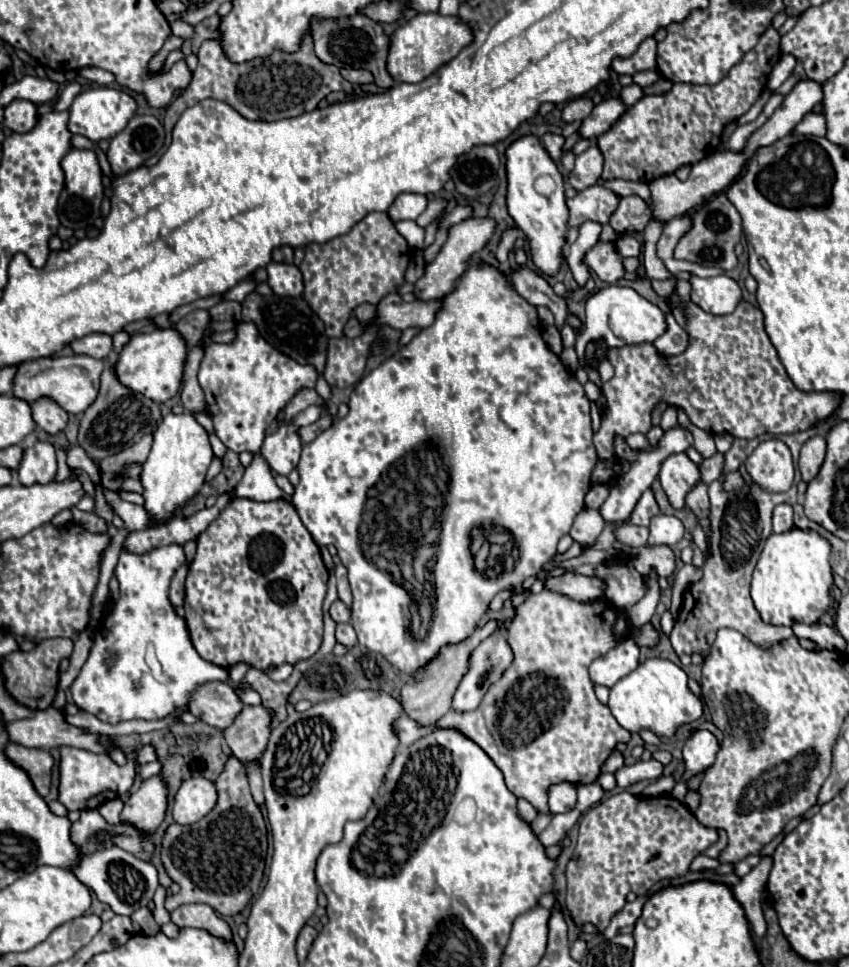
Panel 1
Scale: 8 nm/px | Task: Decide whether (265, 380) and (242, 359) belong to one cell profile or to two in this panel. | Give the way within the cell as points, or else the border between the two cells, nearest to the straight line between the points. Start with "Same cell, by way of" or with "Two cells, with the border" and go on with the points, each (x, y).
Same cell, by way of (246, 379)

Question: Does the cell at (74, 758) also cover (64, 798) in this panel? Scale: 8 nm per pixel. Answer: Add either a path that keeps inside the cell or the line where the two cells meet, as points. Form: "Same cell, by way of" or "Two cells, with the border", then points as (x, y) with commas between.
Same cell, by way of (66, 778)

